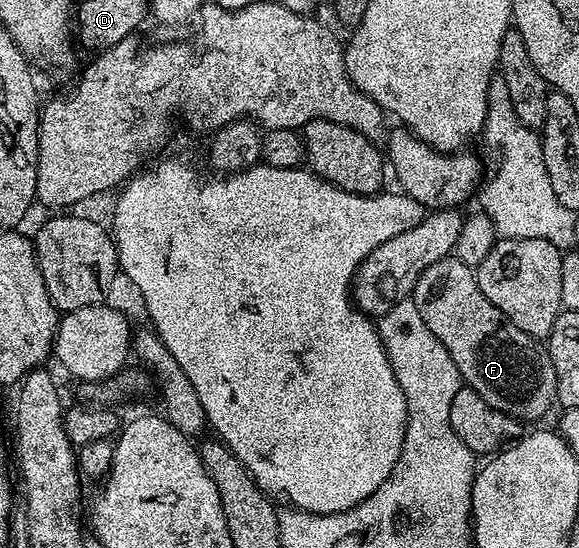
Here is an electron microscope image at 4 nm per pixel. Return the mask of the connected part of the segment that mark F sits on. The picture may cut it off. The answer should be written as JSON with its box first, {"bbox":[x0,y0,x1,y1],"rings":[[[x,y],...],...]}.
{"bbox":[410,257,557,421],"rings":[[[455,257],[434,261],[434,265],[430,265],[430,269],[426,269],[418,277],[410,298],[418,309],[418,317],[426,321],[426,329],[430,329],[430,333],[434,333],[434,337],[438,337],[442,345],[446,345],[446,353],[450,353],[450,361],[458,365],[461,380],[470,389],[474,389],[474,393],[478,393],[478,397],[482,397],[486,405],[517,421],[540,419],[551,409],[552,403],[554,407],[557,402],[556,374],[547,346],[530,333],[518,329],[518,325],[509,321],[491,303],[486,293],[482,293],[473,268]]]}

